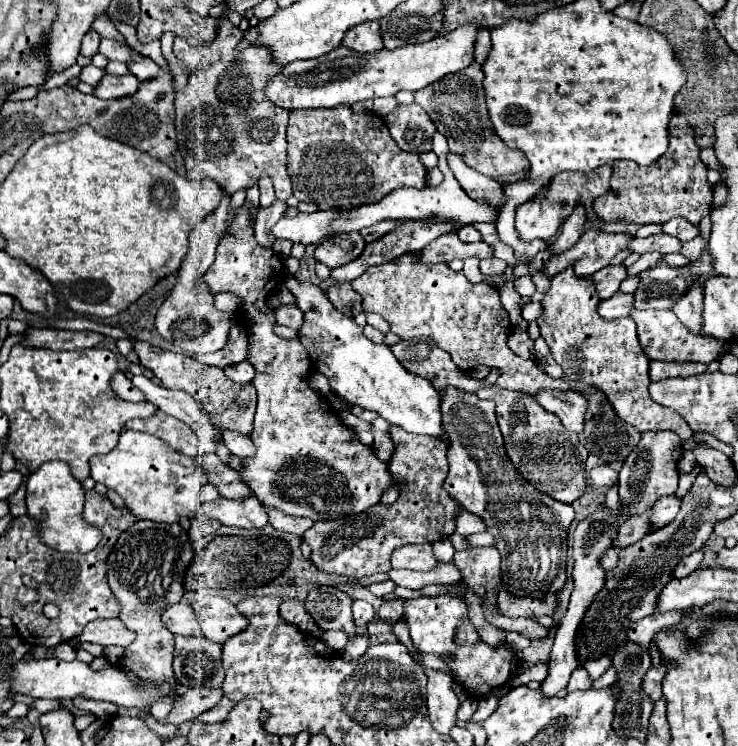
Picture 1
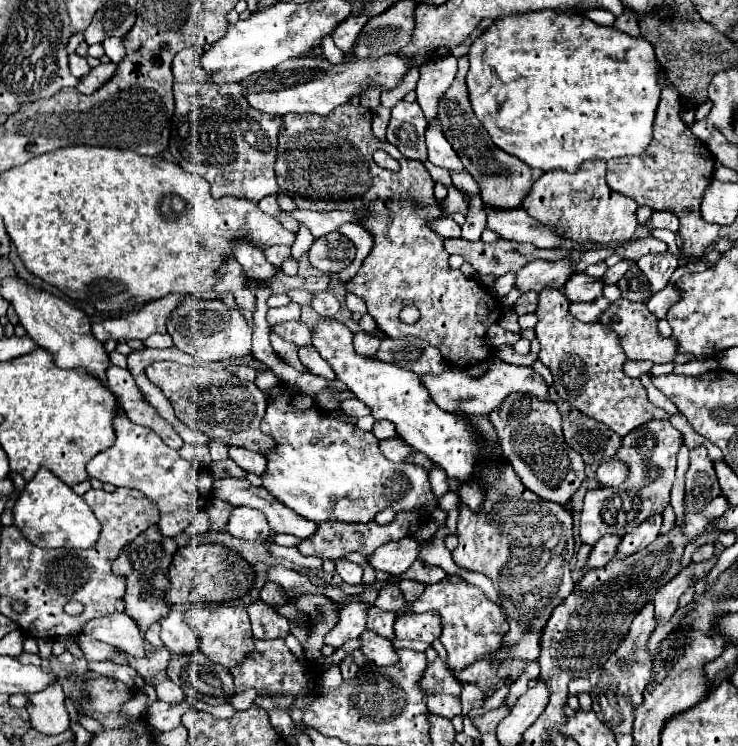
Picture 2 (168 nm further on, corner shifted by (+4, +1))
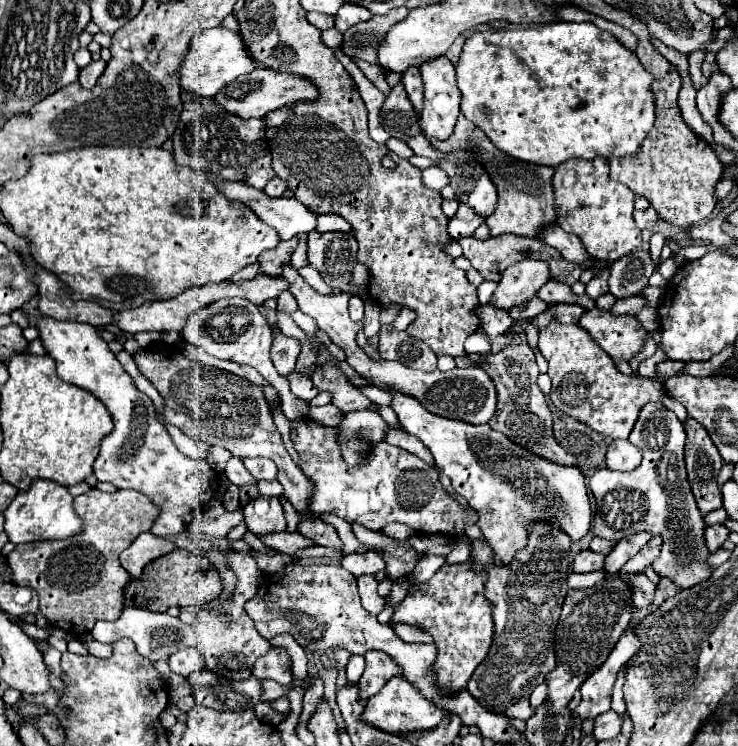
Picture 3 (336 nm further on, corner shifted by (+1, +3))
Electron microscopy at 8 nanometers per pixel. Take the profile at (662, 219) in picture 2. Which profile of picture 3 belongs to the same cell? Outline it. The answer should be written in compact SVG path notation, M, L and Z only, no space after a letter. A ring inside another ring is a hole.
M649 207L645 211L635 211L633 217L635 217L635 223L637 223L639 229L651 229L657 223L657 219L659 219L659 215L655 213L653 207Z

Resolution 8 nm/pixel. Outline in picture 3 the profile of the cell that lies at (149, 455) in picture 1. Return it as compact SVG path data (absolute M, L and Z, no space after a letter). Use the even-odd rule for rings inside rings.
M41 317L37 329L41 331L45 351L57 363L59 377L69 381L69 385L77 385L93 393L107 407L113 419L113 431L101 441L99 457L93 463L97 481L107 481L117 489L133 489L149 497L151 503L159 507L159 521L155 521L151 529L153 535L167 537L185 531L187 517L204 507L199 495L203 496L203 486L207 489L216 479L214 469L204 459L195 460L179 453L169 431L157 419L159 413L153 401L145 393L137 391L133 379L109 351L93 325Z

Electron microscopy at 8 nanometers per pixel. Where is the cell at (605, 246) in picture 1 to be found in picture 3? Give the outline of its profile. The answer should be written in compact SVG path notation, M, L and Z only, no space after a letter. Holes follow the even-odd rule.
M519 261L503 273L489 305L509 311L511 307L535 297L535 293L549 281L549 267L545 261Z

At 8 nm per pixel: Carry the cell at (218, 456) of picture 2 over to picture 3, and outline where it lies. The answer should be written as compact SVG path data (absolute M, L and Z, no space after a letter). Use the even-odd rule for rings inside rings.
M233 457L233 459L227 463L225 475L227 475L227 479L229 479L233 485L237 485L237 487L243 487L243 485L257 485L257 481L251 477L251 473L247 473L243 461L237 459L237 457Z

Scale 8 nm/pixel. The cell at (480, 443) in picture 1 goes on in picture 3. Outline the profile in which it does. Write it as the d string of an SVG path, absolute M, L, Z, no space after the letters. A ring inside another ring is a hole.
M549 523L537 525L529 535L529 545L519 551L511 563L511 567L495 567L493 565L493 549L487 543L471 541L473 545L473 563L477 569L487 571L489 579L485 583L485 597L491 601L493 607L493 623L495 623L495 635L491 649L479 669L475 669L473 677L469 679L467 691L483 703L485 709L491 713L499 713L505 717L527 721L533 715L533 707L529 705L529 697L533 689L545 681L545 675L555 669L555 625L559 621L559 609L563 605L565 593L567 593L567 575L569 575L569 549L571 539L563 531L551 527Z

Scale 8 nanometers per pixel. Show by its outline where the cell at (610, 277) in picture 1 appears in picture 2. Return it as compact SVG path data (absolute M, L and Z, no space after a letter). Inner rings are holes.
M574 273L564 285L564 293L572 303L594 301L602 295L602 289L604 289L604 279L590 277L586 273Z

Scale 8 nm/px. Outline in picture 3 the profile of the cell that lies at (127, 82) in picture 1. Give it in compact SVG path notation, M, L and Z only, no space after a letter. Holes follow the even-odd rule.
M91 61L91 65L87 65L85 69L79 71L79 83L85 89L93 89L103 71L105 71L105 61Z

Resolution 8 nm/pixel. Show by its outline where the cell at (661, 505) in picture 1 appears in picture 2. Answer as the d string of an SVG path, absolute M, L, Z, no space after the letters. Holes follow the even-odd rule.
M652 515L652 519L646 519L644 523L640 523L636 531L630 531L628 535L624 535L624 539L618 545L616 557L628 557L648 547L658 537L660 527L662 527L662 515Z

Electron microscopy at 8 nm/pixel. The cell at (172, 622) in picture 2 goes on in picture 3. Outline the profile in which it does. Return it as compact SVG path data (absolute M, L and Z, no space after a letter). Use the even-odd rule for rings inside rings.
M187 647L187 649L181 649L179 653L171 655L169 657L169 669L181 677L189 677L191 673L199 671L201 665L203 665L203 659L201 659L201 653L199 649L193 649L193 647Z

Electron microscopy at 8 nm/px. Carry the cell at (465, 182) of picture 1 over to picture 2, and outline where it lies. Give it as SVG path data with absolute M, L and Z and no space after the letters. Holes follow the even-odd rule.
M438 121L434 125L428 125L428 129L426 129L426 145L428 145L428 159L434 165L444 167L448 171L462 171L464 169L464 165L460 163L460 157L450 147L450 143L444 139Z

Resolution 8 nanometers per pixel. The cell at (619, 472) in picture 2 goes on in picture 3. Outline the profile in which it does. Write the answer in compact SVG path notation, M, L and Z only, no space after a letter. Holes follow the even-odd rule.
M623 439L611 441L607 449L607 469L611 471L633 471L641 463L641 453L635 445Z

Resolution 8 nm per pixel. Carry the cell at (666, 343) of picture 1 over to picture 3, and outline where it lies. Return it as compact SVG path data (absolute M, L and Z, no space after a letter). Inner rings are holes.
M591 309L583 313L579 325L587 329L587 333L591 333L591 339L599 343L601 349L613 359L633 361L633 357L643 349L645 331L635 317L613 317L607 311Z

